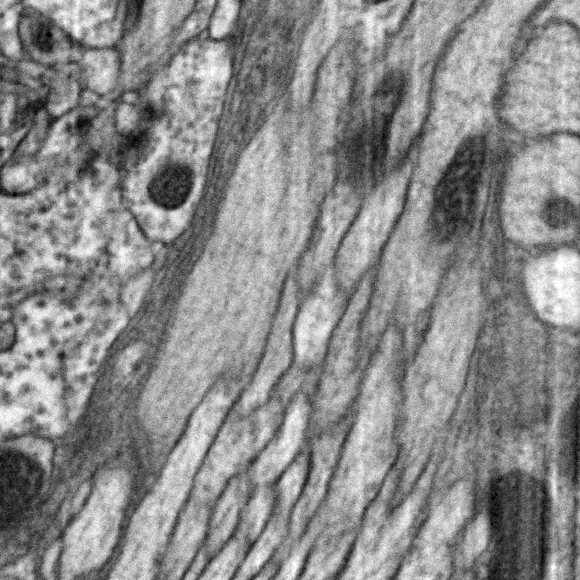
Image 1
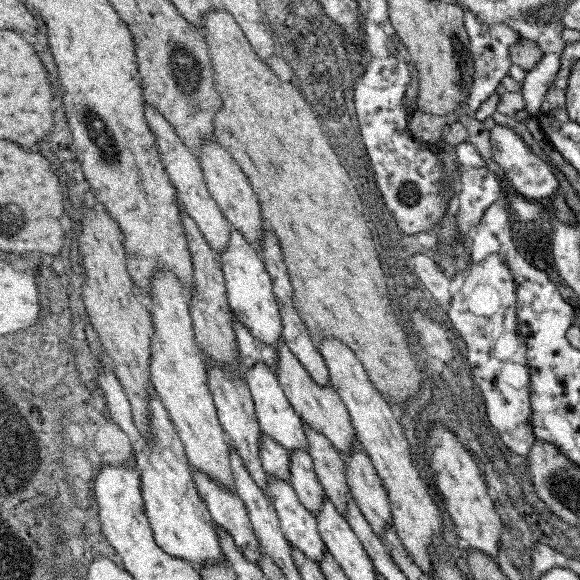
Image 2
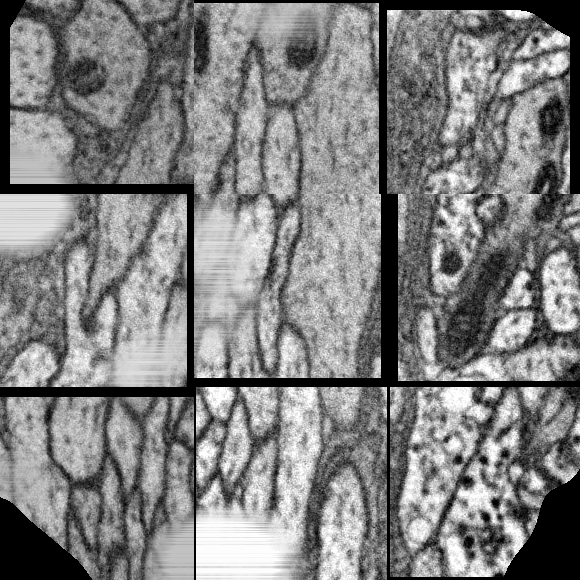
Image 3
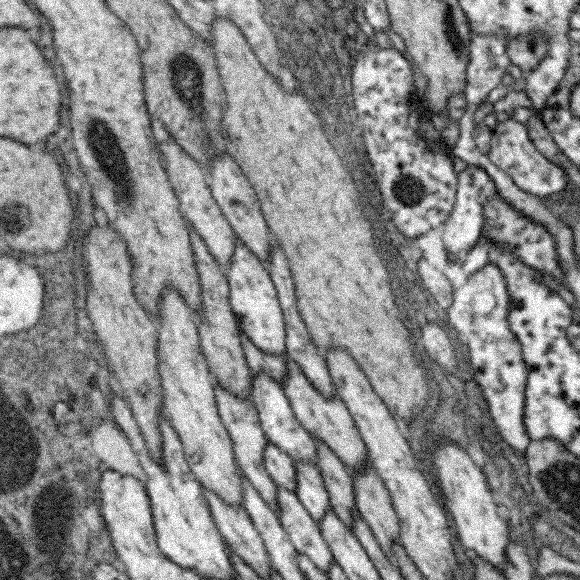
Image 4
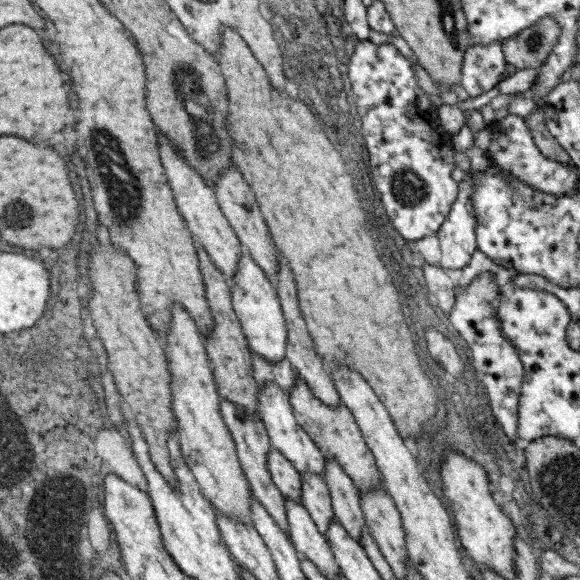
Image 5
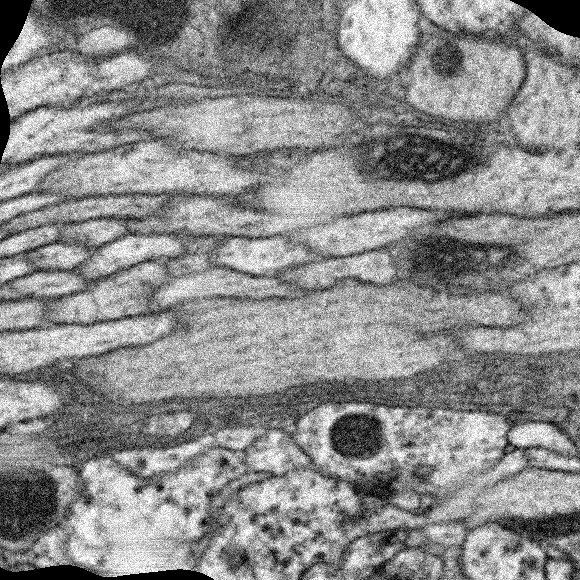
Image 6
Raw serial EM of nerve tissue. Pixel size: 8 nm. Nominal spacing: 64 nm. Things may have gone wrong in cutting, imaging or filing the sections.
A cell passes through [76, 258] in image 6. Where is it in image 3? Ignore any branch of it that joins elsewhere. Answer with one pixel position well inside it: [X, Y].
[208, 448]

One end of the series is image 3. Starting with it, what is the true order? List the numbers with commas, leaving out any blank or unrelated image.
3, 2, 4, 5, 1, 6

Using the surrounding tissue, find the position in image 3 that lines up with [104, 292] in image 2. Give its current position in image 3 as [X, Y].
[121, 198]

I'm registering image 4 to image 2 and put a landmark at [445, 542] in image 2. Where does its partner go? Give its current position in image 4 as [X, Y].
[445, 542]

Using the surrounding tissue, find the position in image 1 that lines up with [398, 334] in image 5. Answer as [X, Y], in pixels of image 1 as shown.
[181, 334]

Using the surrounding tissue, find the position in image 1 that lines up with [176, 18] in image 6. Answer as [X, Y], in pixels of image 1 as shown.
[514, 481]

